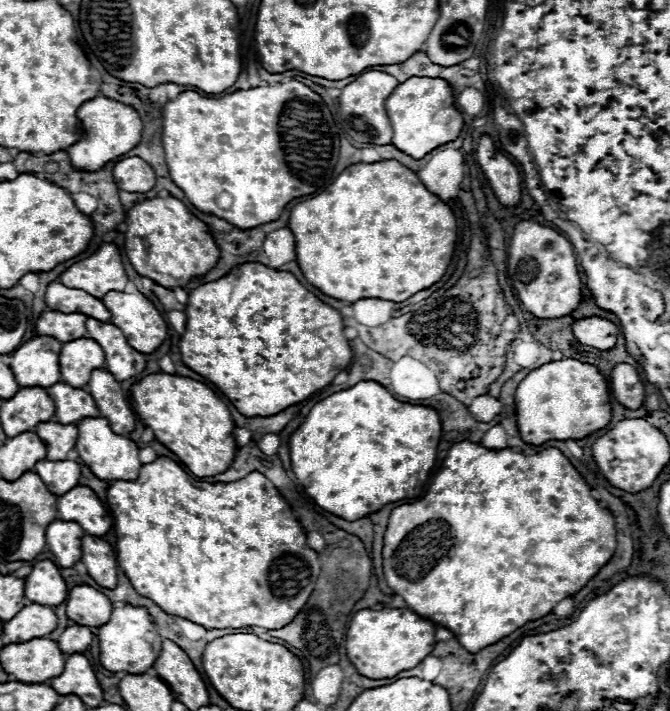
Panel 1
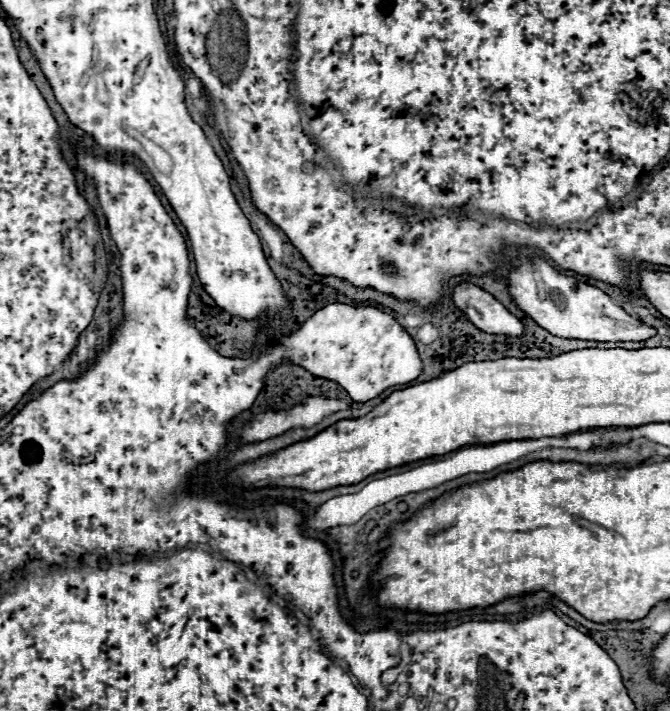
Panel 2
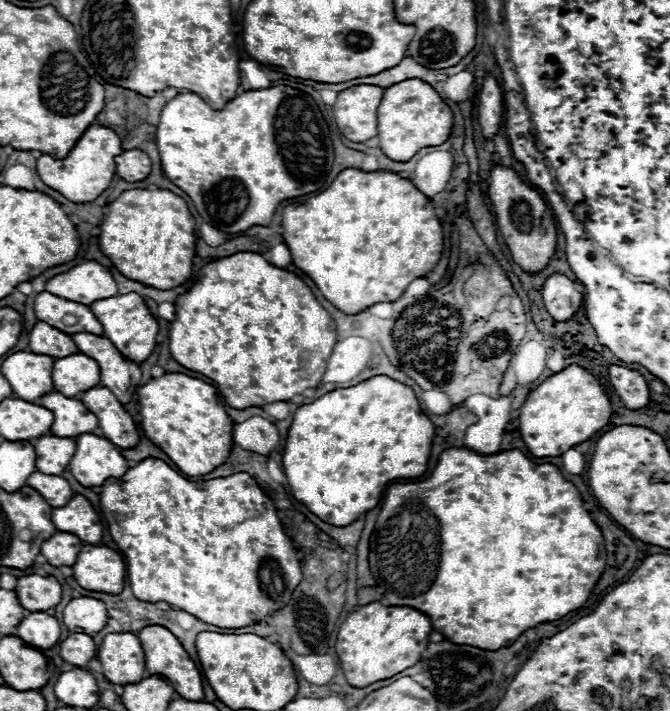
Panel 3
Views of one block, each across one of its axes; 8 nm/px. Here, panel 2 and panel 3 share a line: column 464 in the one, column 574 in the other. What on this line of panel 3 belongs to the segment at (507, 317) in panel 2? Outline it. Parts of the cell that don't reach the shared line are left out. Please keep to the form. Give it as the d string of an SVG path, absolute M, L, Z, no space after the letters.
M554 274L542 286L544 306L558 322L570 320L584 304L584 296L576 290L576 282L562 274Z

